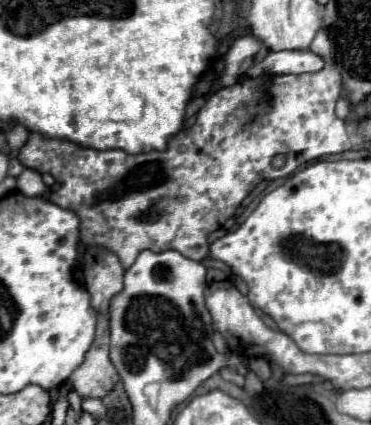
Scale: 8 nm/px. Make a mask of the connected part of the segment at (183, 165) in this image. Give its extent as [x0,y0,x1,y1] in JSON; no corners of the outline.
[19,29,351,269]

